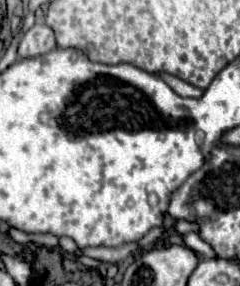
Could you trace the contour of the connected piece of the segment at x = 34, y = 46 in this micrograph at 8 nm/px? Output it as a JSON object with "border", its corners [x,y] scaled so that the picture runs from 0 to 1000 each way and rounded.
{"border":[[[146,80],[88,136],[79,150],[79,199],[154,199],[179,185],[204,185],[238,164],[229,115],[188,80]]]}

